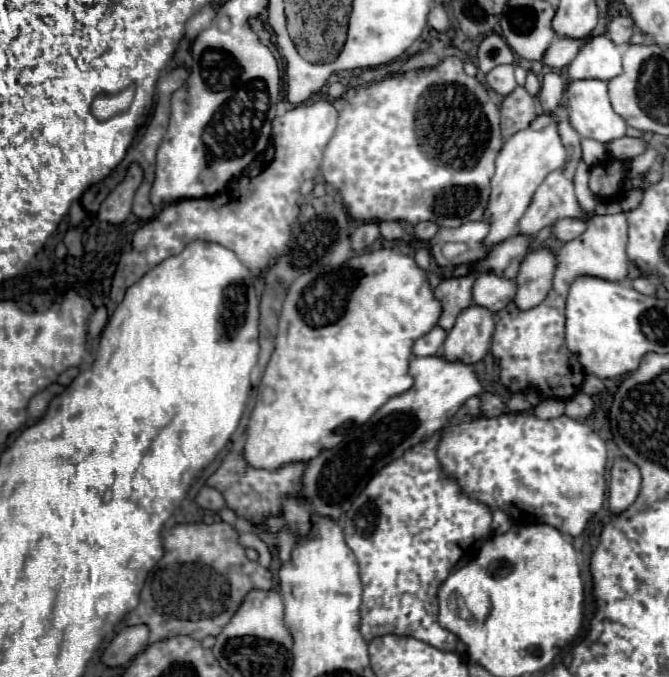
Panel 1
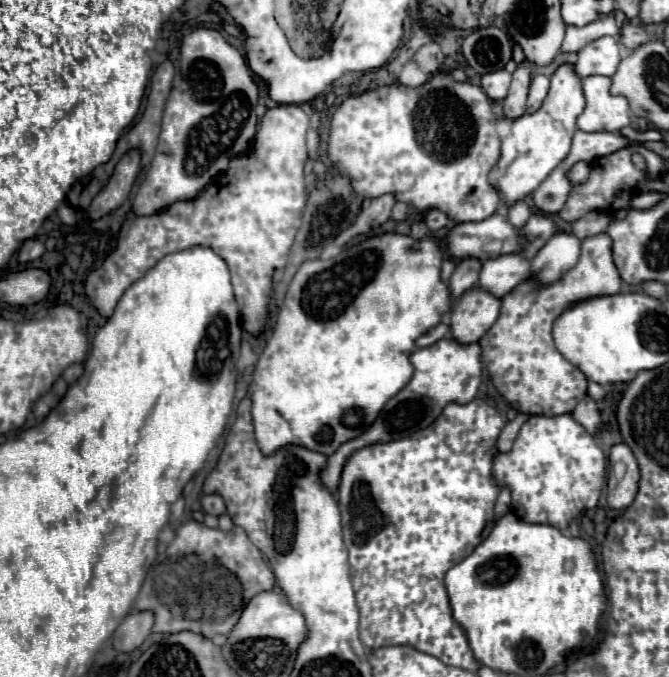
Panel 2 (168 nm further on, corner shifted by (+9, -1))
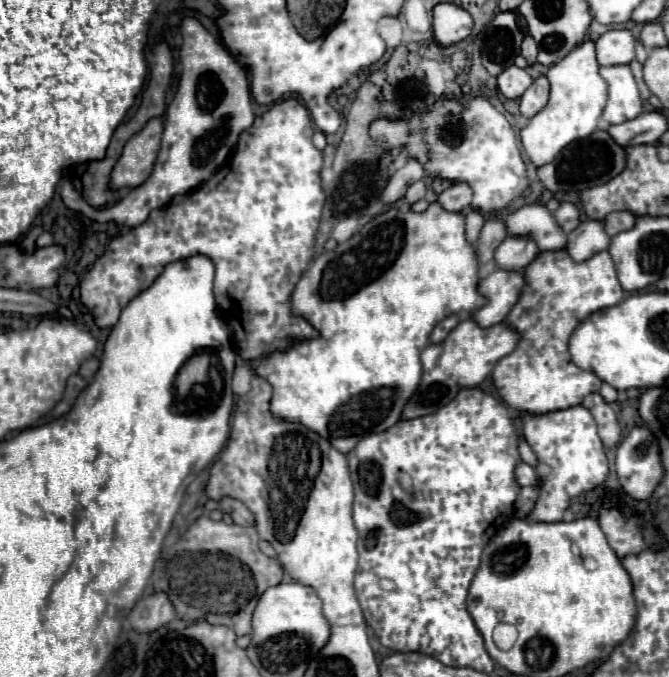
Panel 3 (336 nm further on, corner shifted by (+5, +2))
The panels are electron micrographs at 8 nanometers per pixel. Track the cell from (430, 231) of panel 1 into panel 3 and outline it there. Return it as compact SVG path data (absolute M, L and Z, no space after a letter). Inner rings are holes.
M452 184L438 196L438 202L442 208L446 208L450 212L460 212L470 206L470 196L472 196L472 192L470 192L468 184Z

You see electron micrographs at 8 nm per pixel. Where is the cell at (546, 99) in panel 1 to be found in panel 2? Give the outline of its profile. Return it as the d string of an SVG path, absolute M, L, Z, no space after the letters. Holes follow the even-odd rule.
M546 75L532 77L530 93L528 93L528 109L526 109L528 113L534 113L542 105L544 97L548 95L548 89L550 89L550 77L546 77Z

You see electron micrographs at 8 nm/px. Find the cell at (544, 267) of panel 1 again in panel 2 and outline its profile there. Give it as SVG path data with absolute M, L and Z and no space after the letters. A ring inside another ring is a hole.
M556 233L532 259L532 277L546 285L558 281L578 263L582 239L572 233Z

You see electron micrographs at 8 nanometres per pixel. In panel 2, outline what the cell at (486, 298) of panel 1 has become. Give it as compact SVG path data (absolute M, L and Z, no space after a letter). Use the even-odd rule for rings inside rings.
M520 253L486 259L478 285L496 297L504 297L530 275L530 259Z

